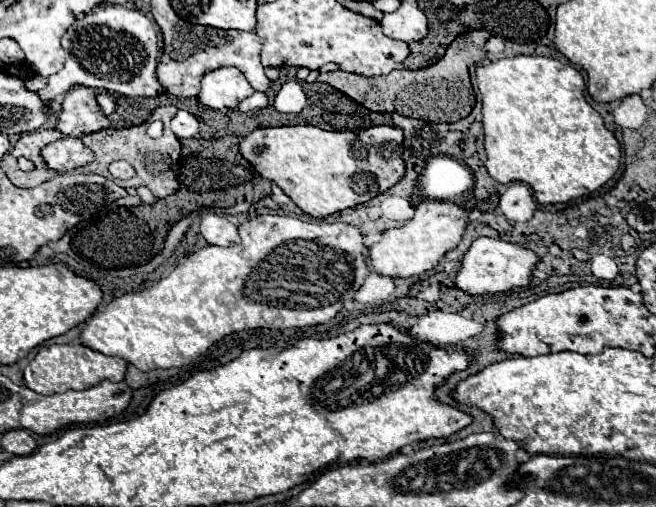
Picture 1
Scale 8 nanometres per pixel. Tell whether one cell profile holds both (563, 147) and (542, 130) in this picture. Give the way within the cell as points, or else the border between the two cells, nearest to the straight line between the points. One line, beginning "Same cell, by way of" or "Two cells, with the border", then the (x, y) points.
Same cell, by way of (550, 140)

